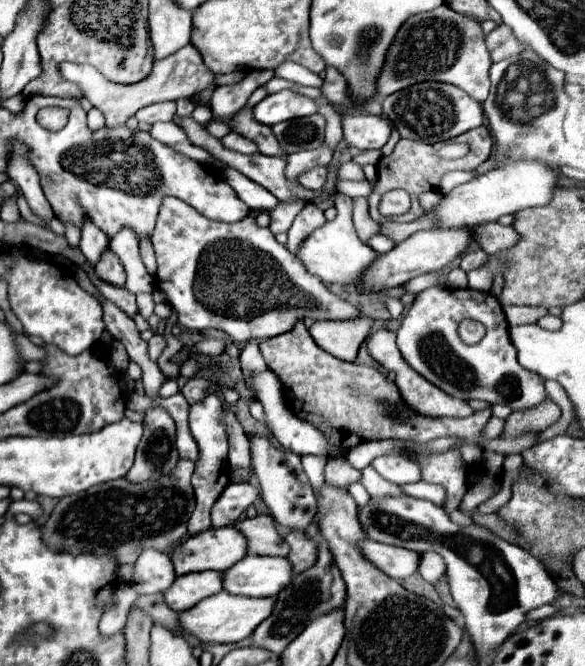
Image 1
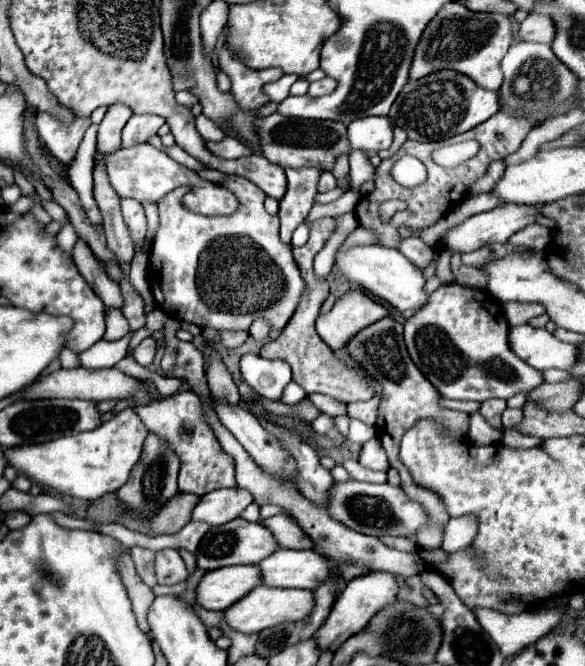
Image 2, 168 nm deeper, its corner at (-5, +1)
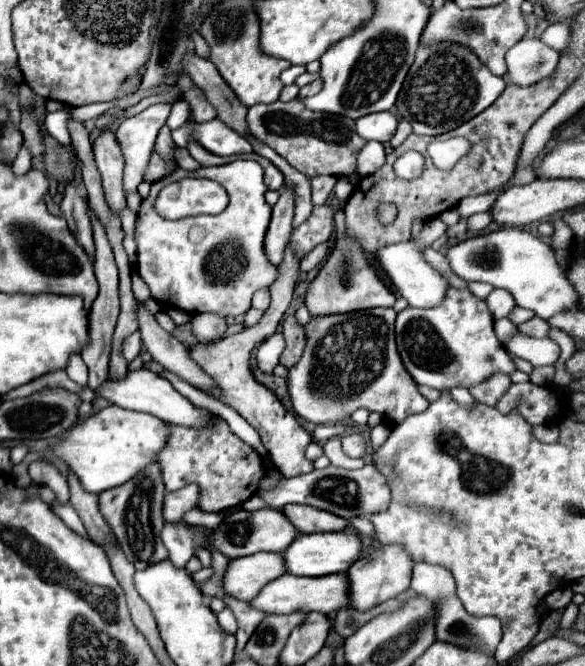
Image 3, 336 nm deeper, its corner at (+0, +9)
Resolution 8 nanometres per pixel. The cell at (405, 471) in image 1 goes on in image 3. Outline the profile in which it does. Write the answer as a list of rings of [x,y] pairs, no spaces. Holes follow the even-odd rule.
[[[355,432],[355,434],[351,434],[351,436],[343,436],[341,438],[341,448],[343,448],[343,452],[347,454],[347,456],[351,456],[351,458],[361,458],[363,454],[365,454],[365,438],[359,434],[359,432]]]

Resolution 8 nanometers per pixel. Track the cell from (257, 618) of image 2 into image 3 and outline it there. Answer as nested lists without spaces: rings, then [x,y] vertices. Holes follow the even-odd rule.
[[[283,574],[273,584],[269,582],[255,600],[251,600],[251,606],[257,606],[259,610],[271,612],[271,614],[289,614],[289,612],[337,612],[341,608],[349,606],[349,576],[347,574],[329,574],[321,578],[305,578],[305,576],[293,576]]]

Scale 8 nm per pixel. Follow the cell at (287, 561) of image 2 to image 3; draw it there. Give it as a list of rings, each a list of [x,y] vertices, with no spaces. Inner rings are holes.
[[[323,532],[323,534],[301,534],[283,552],[287,572],[295,576],[327,576],[335,572],[347,572],[361,554],[361,536],[347,532]]]

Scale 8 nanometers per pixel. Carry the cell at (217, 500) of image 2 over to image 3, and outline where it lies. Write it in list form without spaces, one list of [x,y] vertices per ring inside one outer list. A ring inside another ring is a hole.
[[[185,486],[177,492],[167,492],[163,500],[165,522],[181,522],[183,512],[197,508],[197,486]]]

